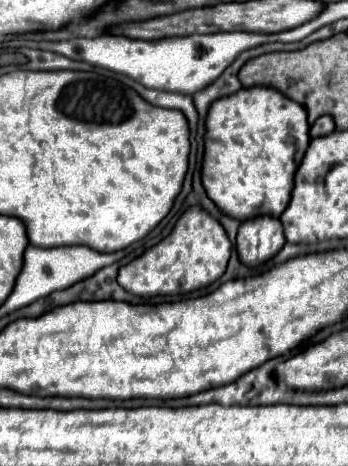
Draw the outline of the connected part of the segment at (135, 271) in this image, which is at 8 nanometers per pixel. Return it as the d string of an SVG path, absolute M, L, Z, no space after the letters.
M194 206L180 216L170 236L120 268L118 284L136 296L168 296L194 292L210 286L226 272L230 250L230 240L220 222L214 220L200 206Z

